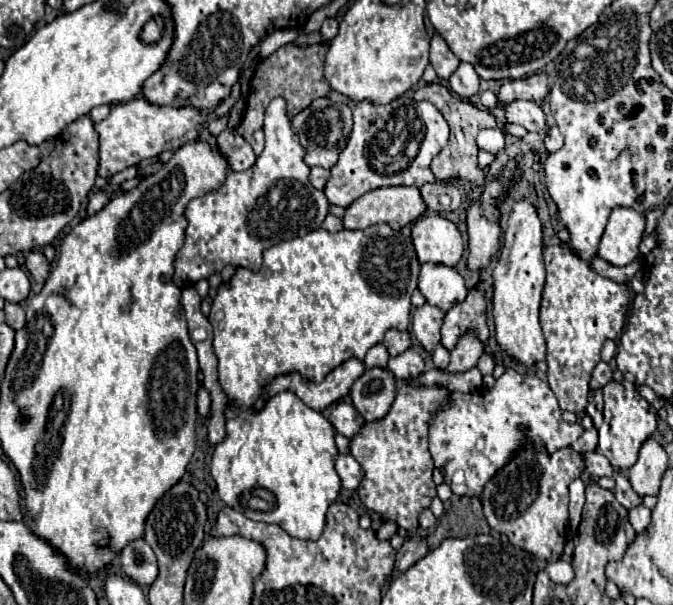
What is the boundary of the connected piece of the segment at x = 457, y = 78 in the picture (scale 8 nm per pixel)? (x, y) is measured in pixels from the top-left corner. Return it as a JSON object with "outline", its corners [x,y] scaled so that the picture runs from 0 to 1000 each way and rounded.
{"outline":[[[686,102],[681,109],[681,116],[666,129],[669,149],[675,155],[681,155],[684,162],[701,162],[710,155],[710,142],[713,142],[713,129],[704,119],[704,112],[692,102]]]}

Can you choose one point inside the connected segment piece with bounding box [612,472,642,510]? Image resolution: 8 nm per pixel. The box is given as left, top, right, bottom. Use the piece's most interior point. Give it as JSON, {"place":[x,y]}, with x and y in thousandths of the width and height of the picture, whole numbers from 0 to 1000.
{"place":[926,812]}

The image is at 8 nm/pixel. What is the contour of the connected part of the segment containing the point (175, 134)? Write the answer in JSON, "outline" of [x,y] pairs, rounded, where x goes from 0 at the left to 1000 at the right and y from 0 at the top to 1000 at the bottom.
{"outline":[[[211,162],[169,172],[160,195],[140,212],[149,225],[149,271],[146,288],[160,294],[184,278],[205,271],[214,261],[232,261],[244,248],[264,248],[276,235],[294,228],[306,192],[288,179],[235,179]]]}

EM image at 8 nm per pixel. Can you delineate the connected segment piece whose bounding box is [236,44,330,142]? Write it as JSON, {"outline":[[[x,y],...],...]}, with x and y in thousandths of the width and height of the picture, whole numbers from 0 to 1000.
{"outline":[[[425,73],[416,83],[410,83],[401,96],[389,99],[383,106],[377,129],[374,129],[374,155],[368,162],[366,188],[351,212],[351,218],[366,235],[374,231],[377,215],[389,212],[389,195],[392,195],[392,185],[395,185],[398,172],[404,169],[404,162],[419,159],[425,165],[425,185],[434,195],[446,182],[458,179],[467,162],[484,159],[490,152],[490,139],[481,132],[481,122],[478,122],[484,83],[487,83],[487,76],[481,76],[481,73],[467,73],[467,76],[458,76],[458,79],[443,79],[437,73]]]}

